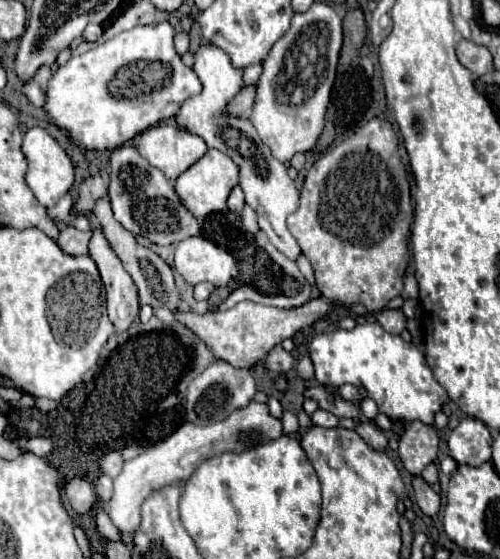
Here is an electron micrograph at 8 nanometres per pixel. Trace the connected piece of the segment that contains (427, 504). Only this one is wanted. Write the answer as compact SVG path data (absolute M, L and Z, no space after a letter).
M413 476L413 490L415 490L415 500L417 500L421 512L427 516L435 516L441 506L439 494L433 492L433 488L421 476Z

